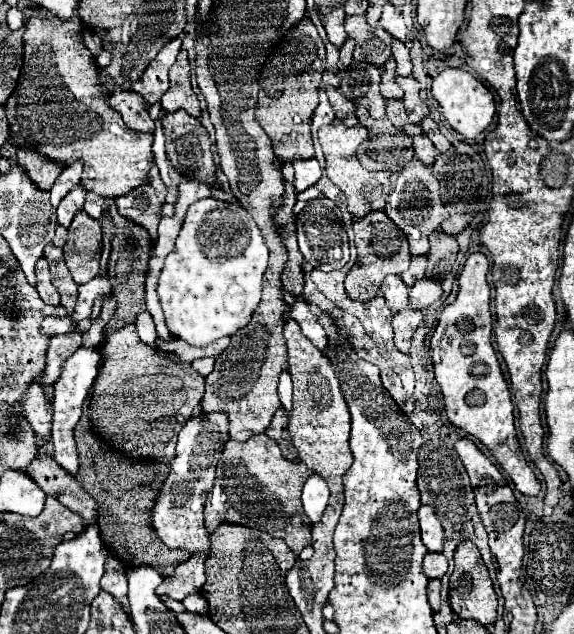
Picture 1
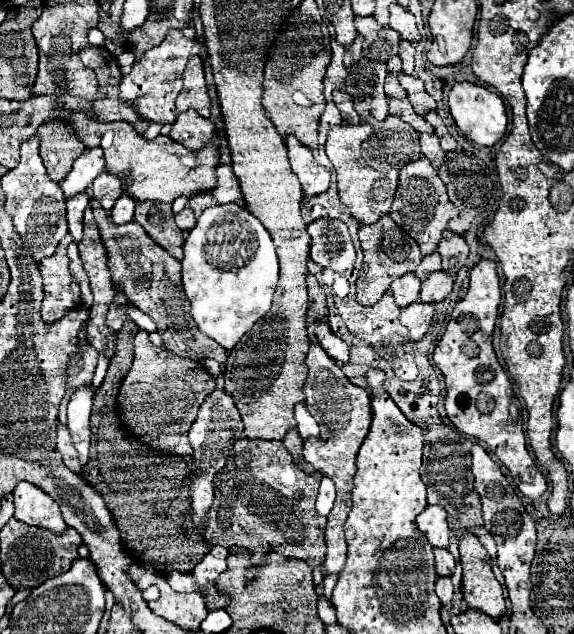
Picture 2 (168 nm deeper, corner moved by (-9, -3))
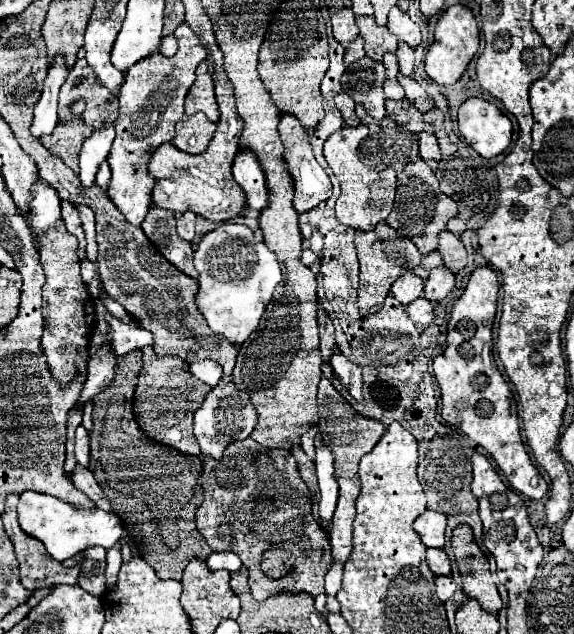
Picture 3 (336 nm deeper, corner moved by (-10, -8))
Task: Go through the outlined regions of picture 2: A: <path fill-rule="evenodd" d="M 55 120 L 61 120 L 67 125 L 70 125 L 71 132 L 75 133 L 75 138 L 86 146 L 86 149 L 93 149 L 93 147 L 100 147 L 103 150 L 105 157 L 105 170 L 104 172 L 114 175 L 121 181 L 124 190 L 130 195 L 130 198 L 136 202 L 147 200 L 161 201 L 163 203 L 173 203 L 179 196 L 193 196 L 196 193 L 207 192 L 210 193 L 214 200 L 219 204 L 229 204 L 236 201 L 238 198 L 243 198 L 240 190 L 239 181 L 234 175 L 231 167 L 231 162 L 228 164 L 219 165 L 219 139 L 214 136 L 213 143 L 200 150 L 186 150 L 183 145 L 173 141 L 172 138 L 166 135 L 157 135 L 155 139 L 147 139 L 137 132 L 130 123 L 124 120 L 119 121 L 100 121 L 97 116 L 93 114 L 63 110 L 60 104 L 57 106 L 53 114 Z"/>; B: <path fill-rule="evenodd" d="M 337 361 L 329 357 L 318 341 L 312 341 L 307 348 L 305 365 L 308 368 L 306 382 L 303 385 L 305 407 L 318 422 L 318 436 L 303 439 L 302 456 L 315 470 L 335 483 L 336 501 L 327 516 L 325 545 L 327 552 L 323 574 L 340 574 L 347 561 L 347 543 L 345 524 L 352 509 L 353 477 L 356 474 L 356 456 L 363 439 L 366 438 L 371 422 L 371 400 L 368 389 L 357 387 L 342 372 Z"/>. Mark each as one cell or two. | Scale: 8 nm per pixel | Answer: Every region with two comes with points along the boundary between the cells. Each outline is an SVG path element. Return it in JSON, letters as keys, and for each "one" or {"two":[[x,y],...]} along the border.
{"A":{"two":[[219,165],[214,171],[214,186],[206,191]]},"B":"one"}

